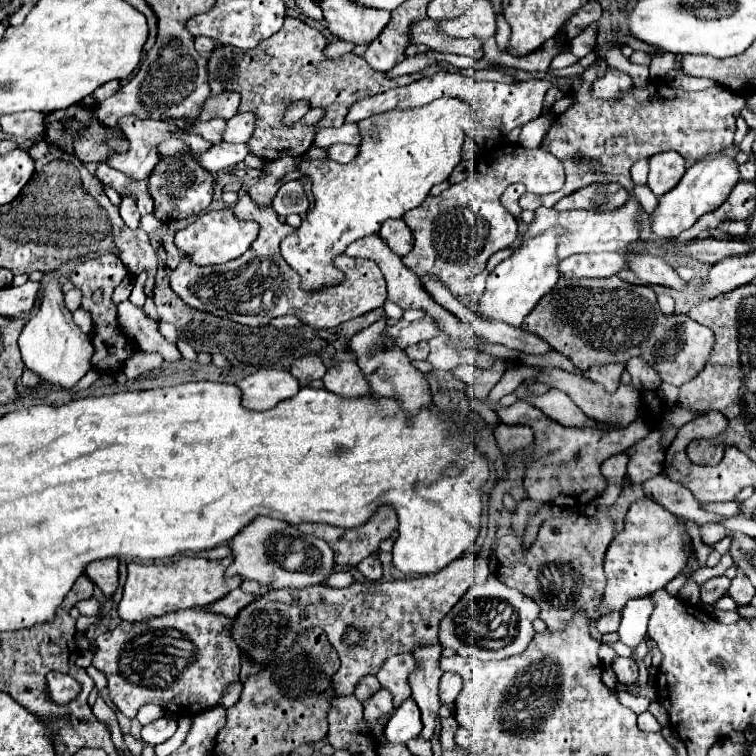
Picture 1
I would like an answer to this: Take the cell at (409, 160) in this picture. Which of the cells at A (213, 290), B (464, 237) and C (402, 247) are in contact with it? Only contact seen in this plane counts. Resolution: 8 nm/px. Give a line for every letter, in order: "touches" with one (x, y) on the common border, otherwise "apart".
A: touches (299, 275)
B: touches (416, 206)
C: touches (386, 220)

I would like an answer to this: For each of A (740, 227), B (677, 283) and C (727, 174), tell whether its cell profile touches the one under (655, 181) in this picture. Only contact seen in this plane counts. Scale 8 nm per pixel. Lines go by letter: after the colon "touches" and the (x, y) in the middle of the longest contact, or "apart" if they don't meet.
A: apart
B: apart
C: touches (674, 186)

